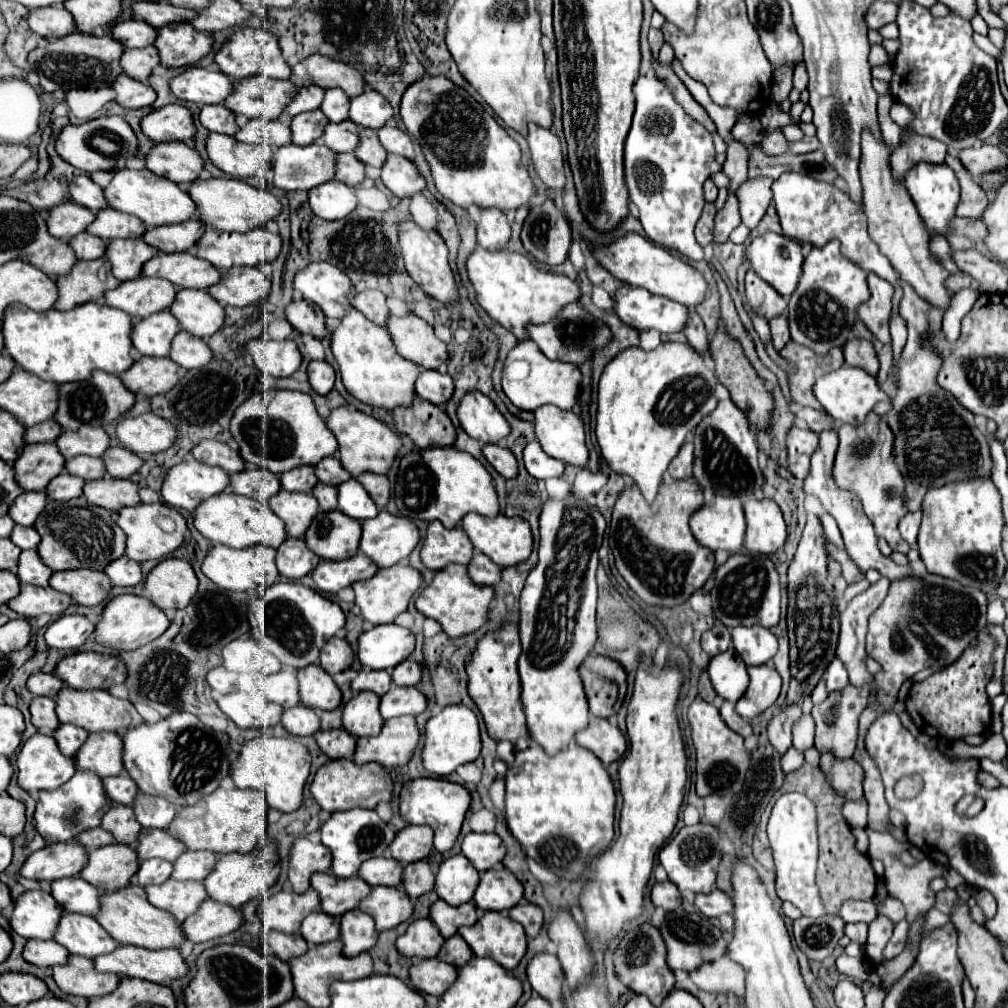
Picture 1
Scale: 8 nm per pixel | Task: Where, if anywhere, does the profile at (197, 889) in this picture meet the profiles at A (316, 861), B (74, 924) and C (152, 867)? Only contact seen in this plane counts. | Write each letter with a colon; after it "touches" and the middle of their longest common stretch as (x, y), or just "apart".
A: apart
B: apart
C: touches (157, 883)

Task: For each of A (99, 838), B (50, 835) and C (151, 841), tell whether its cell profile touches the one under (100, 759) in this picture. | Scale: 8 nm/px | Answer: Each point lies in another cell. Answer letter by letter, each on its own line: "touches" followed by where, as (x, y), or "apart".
A: apart
B: touches (91, 771)
C: apart

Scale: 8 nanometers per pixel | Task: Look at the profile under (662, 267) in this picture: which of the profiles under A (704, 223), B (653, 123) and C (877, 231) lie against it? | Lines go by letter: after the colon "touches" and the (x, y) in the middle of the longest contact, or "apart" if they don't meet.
A: apart
B: touches (668, 249)
C: apart

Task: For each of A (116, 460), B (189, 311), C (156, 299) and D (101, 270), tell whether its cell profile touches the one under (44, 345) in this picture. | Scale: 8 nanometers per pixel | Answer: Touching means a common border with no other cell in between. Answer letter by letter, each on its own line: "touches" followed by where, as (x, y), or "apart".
A: apart
B: apart
C: touches (119, 309)
D: touches (77, 305)

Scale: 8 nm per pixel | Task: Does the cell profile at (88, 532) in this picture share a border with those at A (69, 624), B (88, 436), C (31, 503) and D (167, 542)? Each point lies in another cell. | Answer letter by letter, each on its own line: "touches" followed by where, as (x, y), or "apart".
A: apart
B: apart
C: touches (41, 513)
D: touches (123, 532)

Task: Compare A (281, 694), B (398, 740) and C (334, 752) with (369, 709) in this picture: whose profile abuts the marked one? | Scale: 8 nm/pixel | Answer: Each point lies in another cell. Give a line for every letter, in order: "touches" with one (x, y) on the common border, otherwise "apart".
A: apart
B: touches (373, 735)
C: touches (349, 731)

